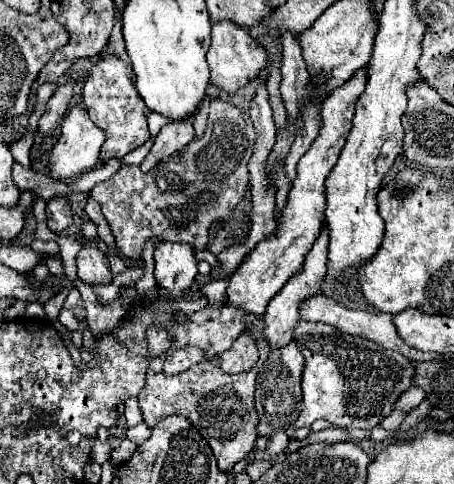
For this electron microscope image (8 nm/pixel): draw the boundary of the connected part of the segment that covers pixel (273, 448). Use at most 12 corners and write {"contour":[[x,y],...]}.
{"contour":[[283,430],[271,437],[265,451],[271,456],[282,454],[290,439]]}

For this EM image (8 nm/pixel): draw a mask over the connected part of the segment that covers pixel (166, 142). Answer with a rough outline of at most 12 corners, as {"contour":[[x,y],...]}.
{"contour":[[192,120],[166,124],[154,138],[142,172],[174,156],[194,138]]}

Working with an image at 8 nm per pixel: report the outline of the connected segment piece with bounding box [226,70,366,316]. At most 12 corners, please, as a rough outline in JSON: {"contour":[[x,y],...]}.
{"contour":[[366,70],[320,104],[274,238],[228,280],[228,304],[262,316],[320,234],[326,176]]}

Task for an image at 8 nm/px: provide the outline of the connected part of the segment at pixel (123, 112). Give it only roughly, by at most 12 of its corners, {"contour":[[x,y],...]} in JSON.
{"contour":[[118,56],[90,68],[82,102],[98,162],[148,140],[146,104]]}

